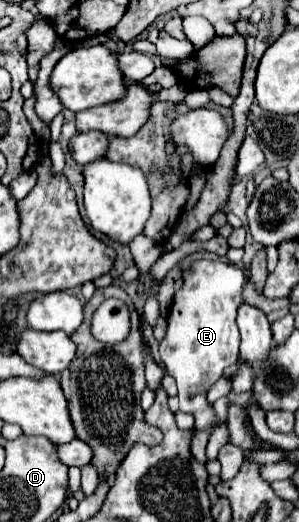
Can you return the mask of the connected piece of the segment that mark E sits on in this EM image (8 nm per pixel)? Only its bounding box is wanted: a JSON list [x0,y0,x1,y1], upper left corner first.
[160,260,244,430]

